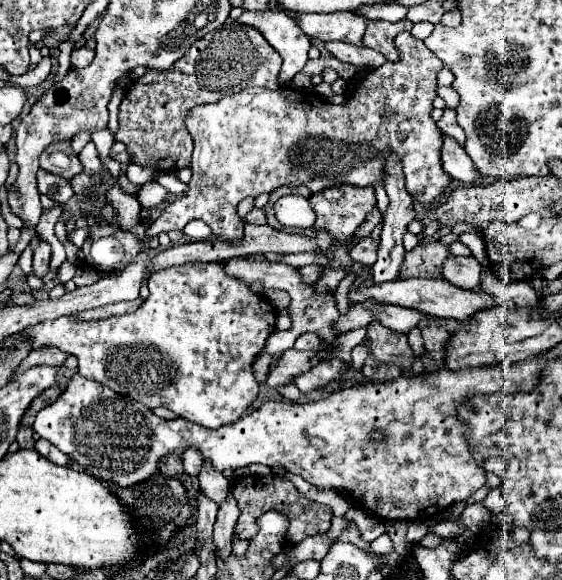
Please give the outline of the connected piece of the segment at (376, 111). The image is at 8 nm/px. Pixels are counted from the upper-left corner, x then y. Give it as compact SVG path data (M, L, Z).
M401 33L395 37L397 51L401 53L399 63L385 63L379 69L367 71L345 105L333 105L317 97L317 93L301 93L291 87L281 87L277 91L247 87L241 93L223 97L215 103L205 103L193 107L185 125L193 137L195 151L191 159L193 177L189 181L189 193L175 199L163 215L149 225L147 237L159 237L173 229L183 229L189 221L199 219L207 223L213 235L225 241L237 241L243 237L243 221L237 217L237 205L247 197L257 197L261 193L271 193L277 187L297 187L307 185L313 193L323 191L333 185L351 183L357 187L373 187L383 179L383 163L389 153L399 155L403 161L403 173L407 179L407 191L411 197L423 205L429 205L441 193L445 193L453 179L441 169L441 131L431 119L433 99L437 89L437 73L443 67L439 57L431 53L421 39L413 39L411 33Z

